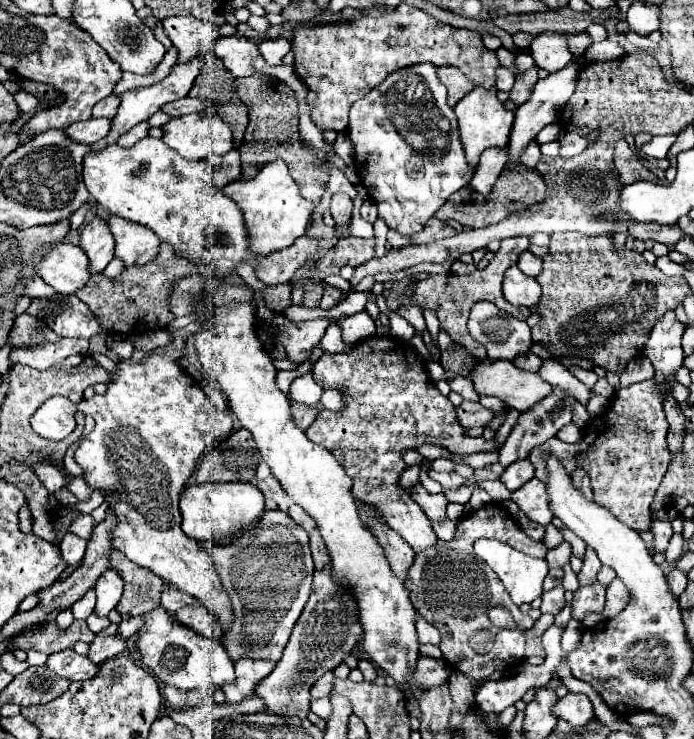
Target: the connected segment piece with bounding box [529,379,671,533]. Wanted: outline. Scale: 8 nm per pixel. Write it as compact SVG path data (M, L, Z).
M649 379L615 391L603 413L587 421L581 431L581 441L565 443L551 437L529 453L529 461L535 467L535 477L543 483L547 483L549 457L557 457L569 475L575 469L587 471L595 503L609 509L621 523L641 533L649 531L651 503L671 461L665 435L667 421L661 409L661 391L653 379Z

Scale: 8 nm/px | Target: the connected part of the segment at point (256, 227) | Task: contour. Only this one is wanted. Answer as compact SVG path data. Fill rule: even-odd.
M281 159L267 163L253 179L239 179L229 183L223 191L241 207L249 231L251 249L261 255L269 255L293 245L293 241L305 235L309 225L313 223L313 209L317 205L301 197L299 185L293 181L285 161Z

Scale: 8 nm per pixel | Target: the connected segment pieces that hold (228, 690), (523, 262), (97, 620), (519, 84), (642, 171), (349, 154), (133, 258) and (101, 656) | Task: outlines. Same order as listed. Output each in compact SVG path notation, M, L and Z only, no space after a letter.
M241 657L241 661L235 661L235 681L223 685L227 703L241 703L243 699L253 697L257 681L261 681L265 675L267 675L265 661L249 657Z
M525 251L521 253L519 261L517 261L517 267L525 273L525 275L531 275L531 277L537 277L539 271L541 271L541 259L537 255L533 255L531 251Z
M95 611L87 617L87 625L89 625L89 629L93 631L93 633L101 633L105 627L109 627L111 625L111 621L109 621L109 617L101 617L101 615L97 615Z
M537 67L525 71L521 77L515 79L515 85L513 85L511 93L509 93L509 99L511 99L517 107L523 105L525 101L529 101L529 93L533 91L535 81L537 81Z
M625 139L615 143L615 167L619 171L619 179L623 185L629 185L639 179L657 181L657 175L641 163L641 159L631 151L631 147L627 145Z
M338 132L333 150L348 166L356 163L354 147L346 132Z
M111 217L109 229L115 237L115 257L119 257L127 267L141 267L157 257L161 241L155 233L149 233L147 227L121 217Z
M113 633L113 635L109 635L109 637L107 637L107 635L97 635L95 641L89 645L89 647L91 647L89 659L99 665L99 663L103 663L105 659L123 653L123 651L127 649L127 643L129 643L129 639L121 637L119 633Z

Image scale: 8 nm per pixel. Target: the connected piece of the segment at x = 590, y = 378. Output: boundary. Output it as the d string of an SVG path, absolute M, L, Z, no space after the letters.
M570 366L568 368L577 379L591 389L598 380L598 376L592 370L585 370L579 366Z

